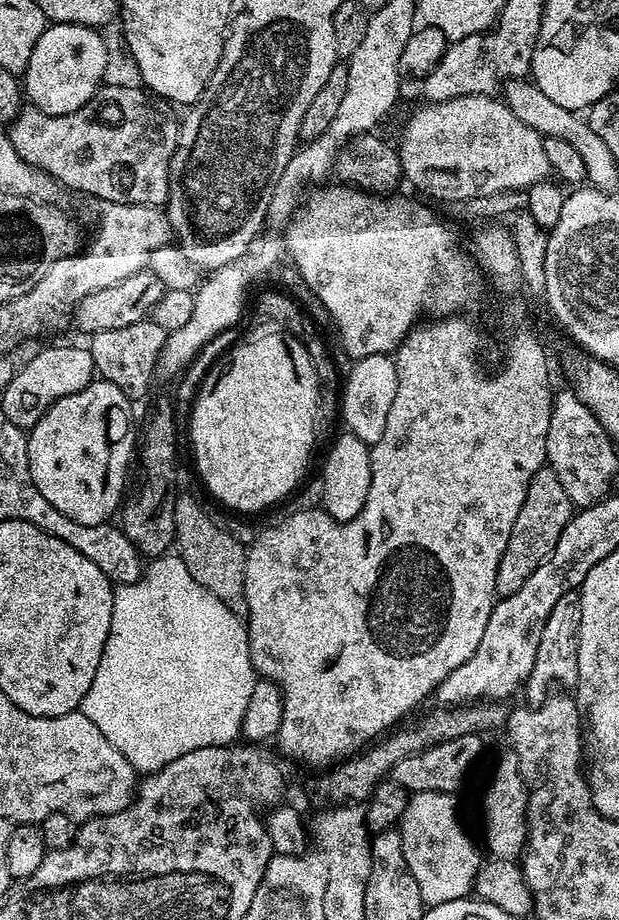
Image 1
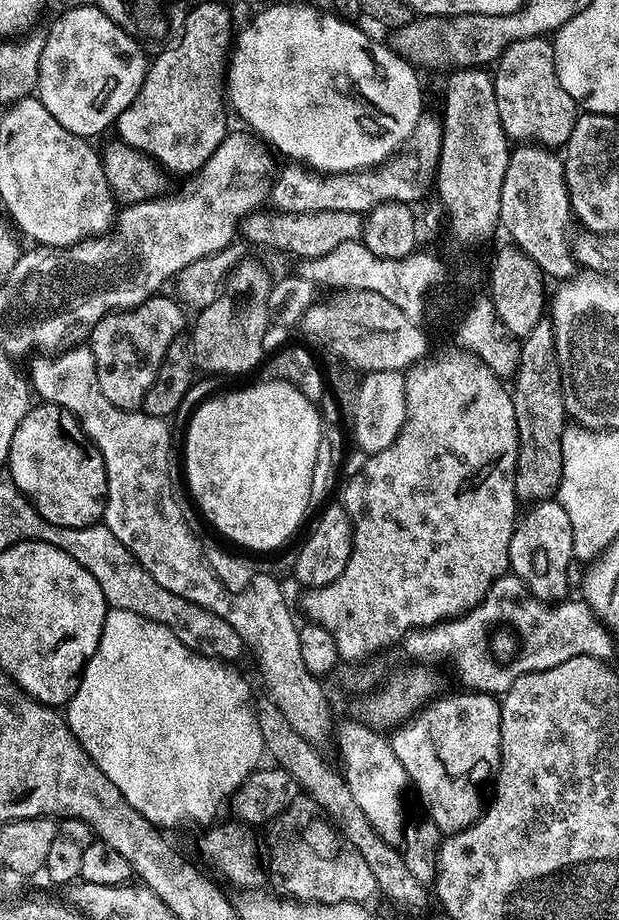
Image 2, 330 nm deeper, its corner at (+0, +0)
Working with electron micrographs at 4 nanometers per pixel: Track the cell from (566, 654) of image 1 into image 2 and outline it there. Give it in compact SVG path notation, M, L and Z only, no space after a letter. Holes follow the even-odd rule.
M559 499L538 500L528 513L516 521L510 538L508 563L511 575L517 576L541 602L559 602L569 595L568 567L574 561L572 527Z

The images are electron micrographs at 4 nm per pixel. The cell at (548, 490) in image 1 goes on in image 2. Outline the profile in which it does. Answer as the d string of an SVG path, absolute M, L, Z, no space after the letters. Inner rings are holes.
M540 319L534 330L520 340L518 370L511 381L510 391L514 402L514 422L518 426L516 495L527 502L553 499L562 478L562 434L566 427L566 413L551 319Z

